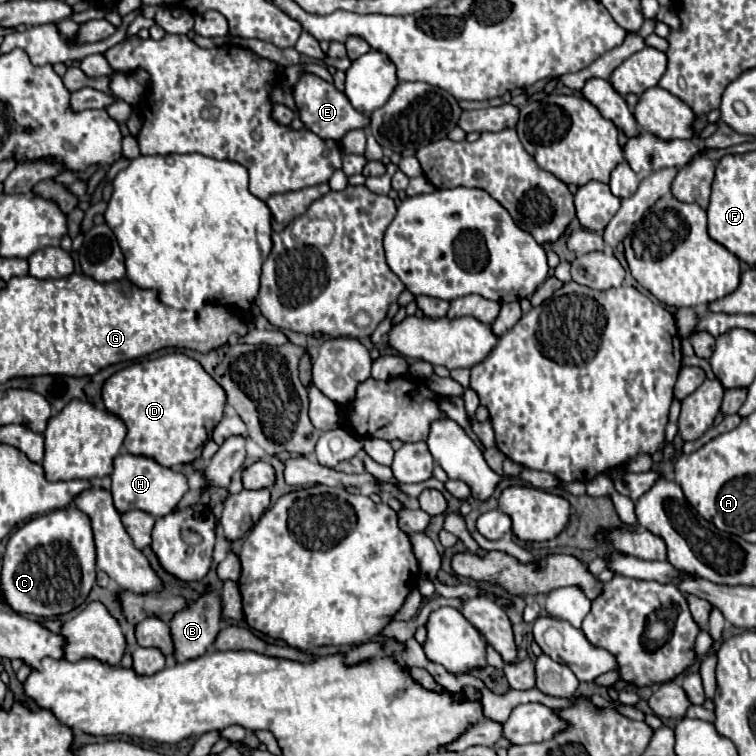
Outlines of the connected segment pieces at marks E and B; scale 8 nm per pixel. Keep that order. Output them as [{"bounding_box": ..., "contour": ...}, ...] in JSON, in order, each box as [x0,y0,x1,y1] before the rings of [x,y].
[{"bounding_box":[292,73,370,145],"contour":[[[302,73],[298,83],[294,85],[292,93],[294,93],[300,121],[304,123],[304,127],[308,131],[316,133],[324,141],[330,139],[330,141],[336,141],[340,145],[342,135],[346,135],[348,131],[354,131],[354,129],[368,129],[368,125],[370,125],[370,119],[364,113],[356,111],[342,91],[338,91],[332,83],[320,79],[312,73]]]},{"bounding_box":[170,593,220,663],"contour":[[[204,593],[170,621],[174,643],[174,661],[184,663],[210,651],[220,631],[220,597],[218,593]]]}]

